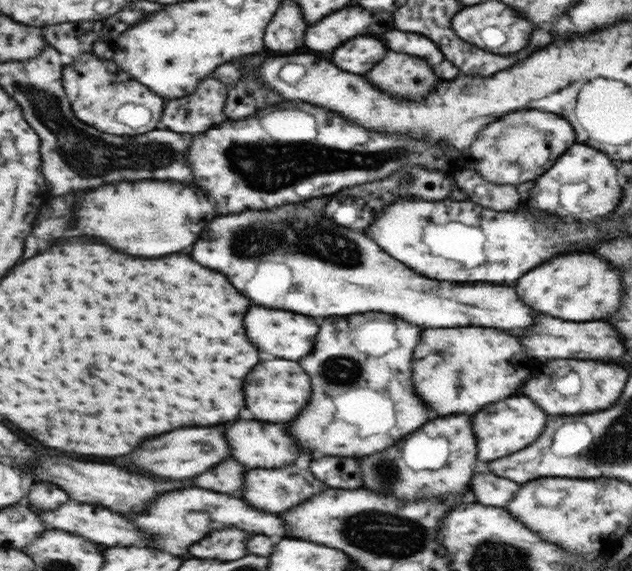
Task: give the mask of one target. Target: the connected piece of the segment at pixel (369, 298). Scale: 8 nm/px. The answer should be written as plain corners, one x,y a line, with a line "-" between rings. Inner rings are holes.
305,206
274,208
213,220
193,250
197,262
229,274
243,294
249,286
253,304
313,318
385,312
427,329
481,326
509,330
513,336
533,322
533,310
515,296
513,288
429,280
383,251
365,231
343,228

